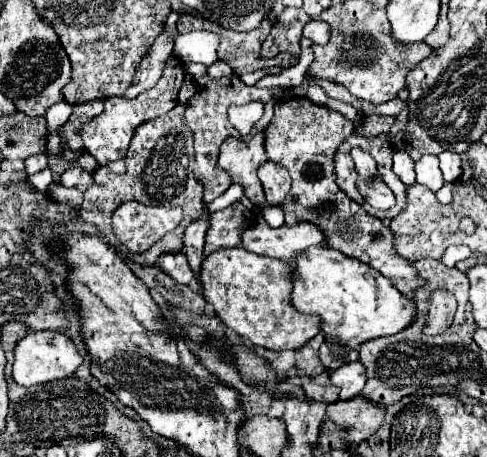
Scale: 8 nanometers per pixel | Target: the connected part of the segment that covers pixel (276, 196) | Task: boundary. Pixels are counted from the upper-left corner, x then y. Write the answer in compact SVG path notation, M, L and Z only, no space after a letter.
M266 161L258 169L258 177L262 181L268 205L280 205L284 201L286 193L290 191L288 171L282 165L274 163L274 161Z

